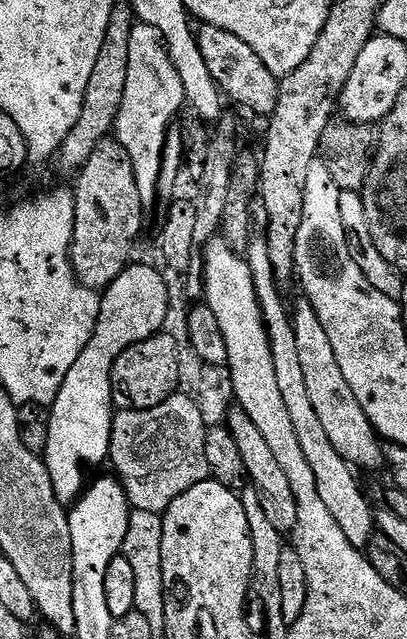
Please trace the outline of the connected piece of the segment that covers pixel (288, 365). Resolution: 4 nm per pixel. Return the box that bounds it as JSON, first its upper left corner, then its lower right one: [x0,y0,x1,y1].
[245,236,377,550]

